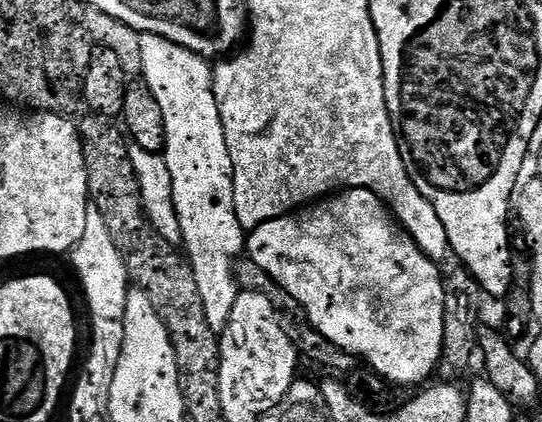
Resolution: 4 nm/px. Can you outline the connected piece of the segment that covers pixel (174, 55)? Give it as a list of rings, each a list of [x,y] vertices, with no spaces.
[[[141,35],[142,83],[153,90],[165,114],[165,156],[130,143],[130,162],[138,175],[140,196],[147,219],[159,236],[174,245],[182,244],[189,263],[195,270],[197,291],[205,306],[205,318],[216,334],[222,333],[230,323],[233,306],[241,291],[235,275],[235,263],[245,252],[245,230],[237,222],[237,210],[233,202],[233,166],[229,158],[229,146],[225,146],[225,130],[221,126],[221,114],[215,101],[213,68],[204,57],[169,42],[164,36]]]

